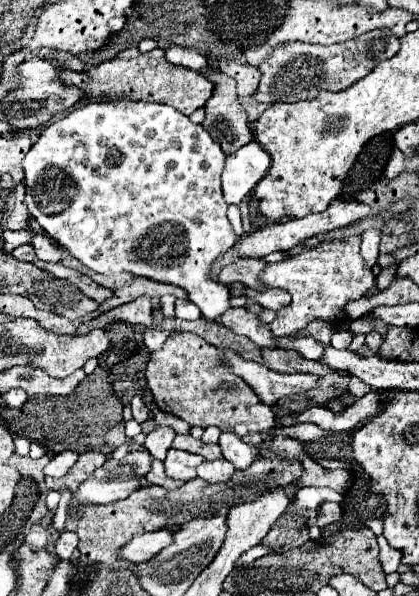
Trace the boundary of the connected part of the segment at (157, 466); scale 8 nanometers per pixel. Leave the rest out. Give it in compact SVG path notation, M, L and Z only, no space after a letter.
M151 457L151 471L145 475L145 479L147 479L147 483L161 485L165 489L175 489L175 487L183 485L181 481L173 481L171 477L167 477L165 471L163 471L163 463L159 459L155 459L155 457Z

